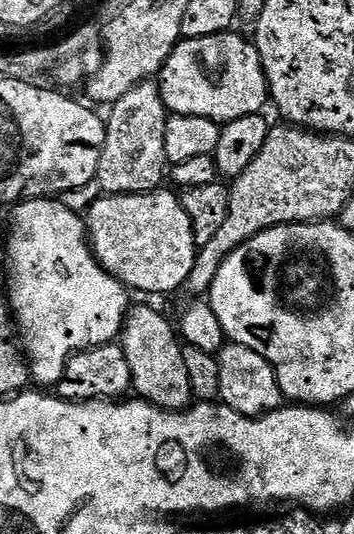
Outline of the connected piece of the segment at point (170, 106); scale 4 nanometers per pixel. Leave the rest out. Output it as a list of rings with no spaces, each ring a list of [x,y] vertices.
[[[225,33],[197,39],[181,38],[176,44],[158,76],[160,96],[169,113],[186,117],[206,117],[223,125],[230,121],[238,121],[238,117],[261,114],[265,110],[263,107],[269,106],[268,78],[264,75],[264,66],[260,54],[256,51],[255,42],[248,40],[247,43],[242,36],[232,34]]]

